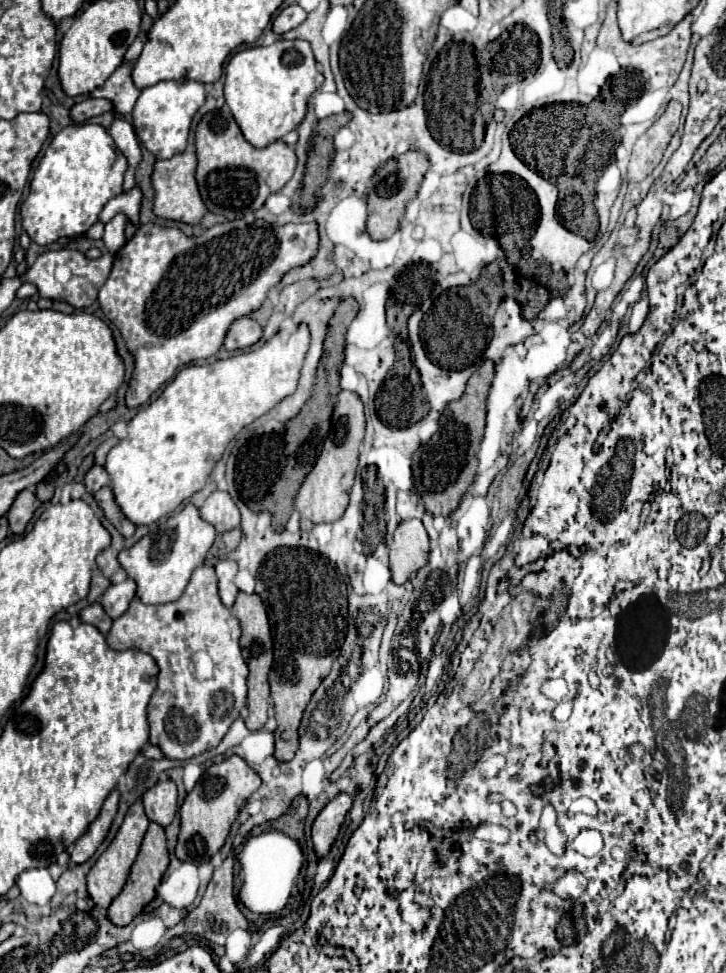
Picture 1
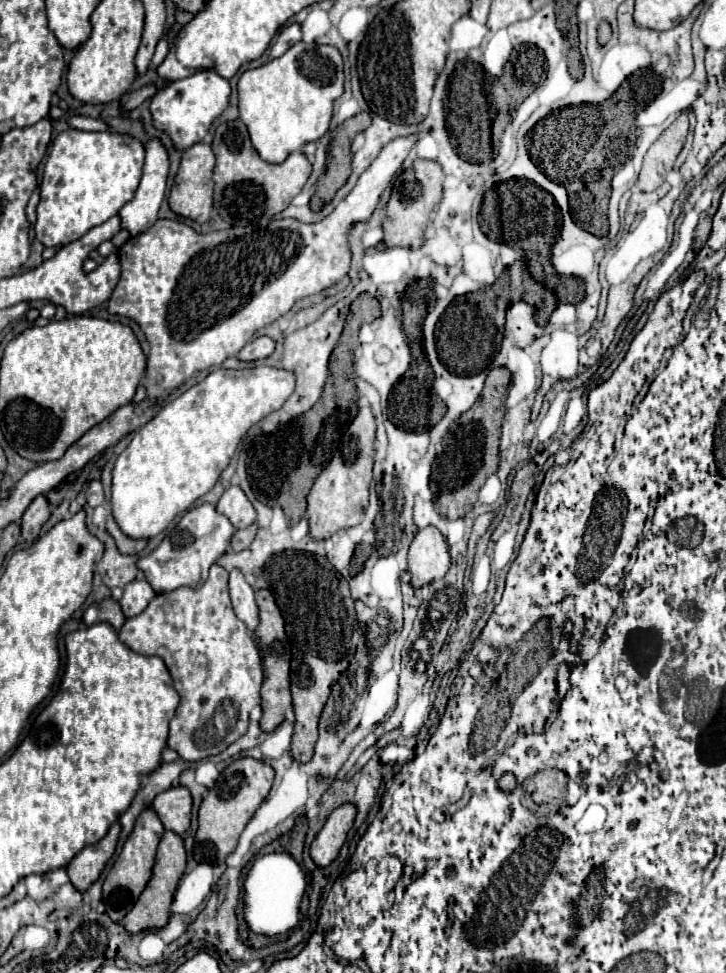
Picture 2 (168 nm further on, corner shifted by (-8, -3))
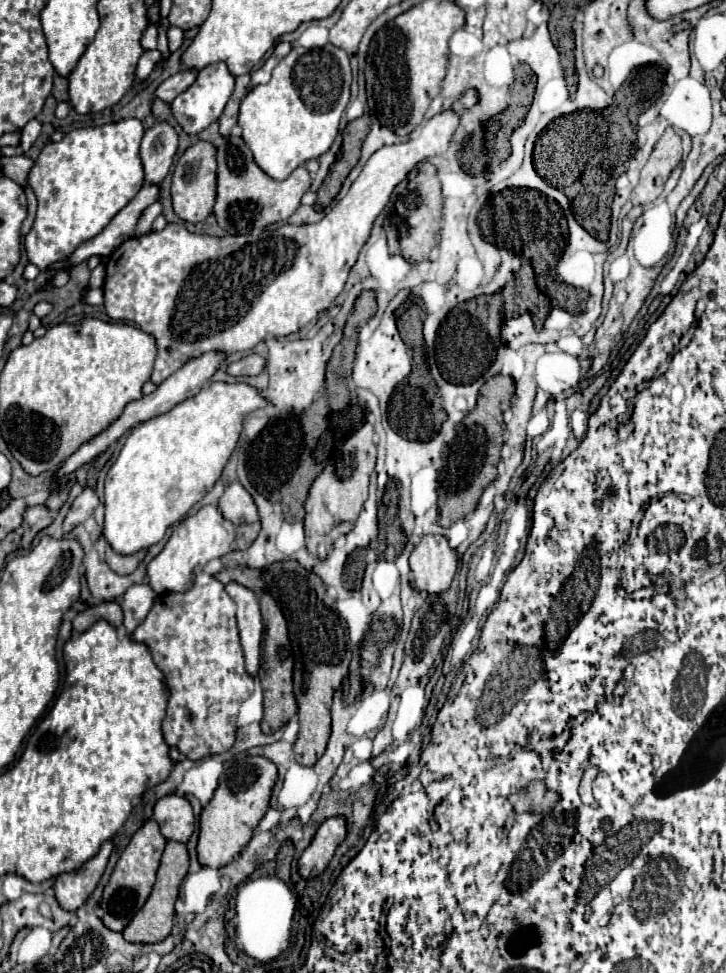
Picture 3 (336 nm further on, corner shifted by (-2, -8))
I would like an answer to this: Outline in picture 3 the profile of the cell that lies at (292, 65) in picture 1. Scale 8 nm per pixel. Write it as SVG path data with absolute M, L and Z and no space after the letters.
M329 44L311 50L295 46L273 68L271 80L267 84L251 88L243 96L239 106L239 126L243 128L243 140L253 152L257 166L271 178L283 180L291 174L291 170L305 164L305 160L319 158L319 154L327 152L339 132L339 118L349 102L349 86L351 86L351 66L343 50Z

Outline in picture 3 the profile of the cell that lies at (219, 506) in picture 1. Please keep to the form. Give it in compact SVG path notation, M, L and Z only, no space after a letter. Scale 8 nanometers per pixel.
M231 482L225 488L225 492L219 500L219 510L227 520L231 520L237 526L259 520L257 506L255 506L253 498L249 496L249 492L239 482Z

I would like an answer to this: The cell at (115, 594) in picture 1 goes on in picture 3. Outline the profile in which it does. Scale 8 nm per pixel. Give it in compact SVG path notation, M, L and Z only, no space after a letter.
M141 582L131 586L123 596L121 596L121 608L123 608L123 626L127 632L133 632L147 616L147 612L153 606L155 592L149 588L149 584Z

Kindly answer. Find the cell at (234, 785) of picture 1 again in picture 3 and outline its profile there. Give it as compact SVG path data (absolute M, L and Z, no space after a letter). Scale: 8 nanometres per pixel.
M241 756L233 762L233 766L221 776L211 802L203 808L199 818L197 856L201 866L221 868L241 852L241 848L251 840L253 830L263 818L265 810L269 808L271 788L275 780L277 768L263 756Z

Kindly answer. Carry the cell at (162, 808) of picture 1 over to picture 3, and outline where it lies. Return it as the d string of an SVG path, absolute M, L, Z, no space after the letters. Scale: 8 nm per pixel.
M169 794L157 800L153 808L153 818L157 820L161 834L167 840L177 840L177 842L187 842L189 836L193 834L193 810L187 798Z

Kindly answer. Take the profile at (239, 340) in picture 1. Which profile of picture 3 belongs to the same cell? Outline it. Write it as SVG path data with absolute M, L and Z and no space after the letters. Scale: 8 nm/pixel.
M249 354L249 356L229 364L227 374L233 374L233 376L257 376L263 368L265 368L265 358L261 358L259 354Z

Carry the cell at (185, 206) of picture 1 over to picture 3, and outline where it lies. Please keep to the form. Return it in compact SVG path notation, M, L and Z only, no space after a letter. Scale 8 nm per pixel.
M197 142L195 146L187 148L179 158L173 182L171 182L171 200L175 214L185 222L203 222L213 212L215 202L215 146L209 142Z

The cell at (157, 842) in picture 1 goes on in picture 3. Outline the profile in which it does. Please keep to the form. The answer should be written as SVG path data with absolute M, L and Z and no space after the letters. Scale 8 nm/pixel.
M169 840L165 846L165 852L161 856L161 866L157 870L157 882L151 890L151 896L147 898L145 906L131 918L131 922L127 924L127 928L121 932L123 938L127 942L137 942L137 944L145 944L145 942L161 942L169 936L171 926L173 926L173 918L175 918L175 910L173 904L177 900L179 894L179 884L183 880L183 876L187 874L189 868L189 854L185 844Z

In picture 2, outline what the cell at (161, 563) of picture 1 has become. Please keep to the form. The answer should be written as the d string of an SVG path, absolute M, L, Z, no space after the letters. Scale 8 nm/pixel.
M199 505L189 509L177 527L161 541L161 545L147 557L139 559L139 569L151 583L155 593L169 593L179 587L199 587L207 579L209 567L227 551L231 535L235 533L231 521L215 511L215 505Z

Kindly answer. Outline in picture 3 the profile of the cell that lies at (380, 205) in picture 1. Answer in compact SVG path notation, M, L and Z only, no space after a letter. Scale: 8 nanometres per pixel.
M421 162L417 166L417 174L409 180L401 194L397 194L393 208L385 216L383 228L387 232L387 244L391 254L401 254L409 262L419 262L429 258L429 250L437 244L439 234L439 216L443 208L441 186L437 178L437 170L431 162Z

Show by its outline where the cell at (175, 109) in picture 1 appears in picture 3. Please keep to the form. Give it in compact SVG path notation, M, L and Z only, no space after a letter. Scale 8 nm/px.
M223 62L211 64L211 66L203 68L197 74L195 82L171 102L171 112L173 112L175 120L179 122L179 126L189 136L195 136L195 134L205 130L209 124L213 124L221 116L221 112L223 112L223 108L225 108L225 104L227 104L227 100L229 100L229 96L233 92L233 86L235 86L235 78L229 74L225 64Z

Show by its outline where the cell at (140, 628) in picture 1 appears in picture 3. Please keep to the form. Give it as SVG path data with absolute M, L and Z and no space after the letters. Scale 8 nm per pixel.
M199 572L191 590L179 594L163 594L155 598L151 612L135 628L131 640L145 644L151 650L159 670L165 674L165 684L169 688L169 706L163 720L165 742L177 748L189 760L201 760L227 752L235 744L239 704L253 694L255 678L245 670L243 650L239 646L235 624L235 602L227 596L223 584L215 576Z

